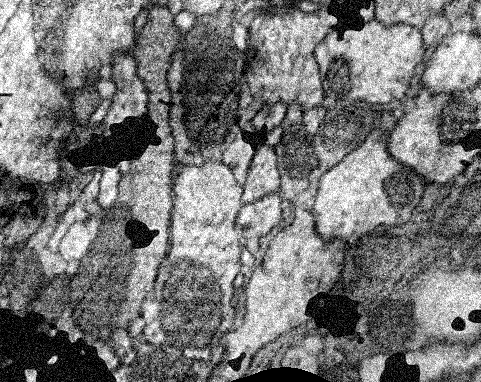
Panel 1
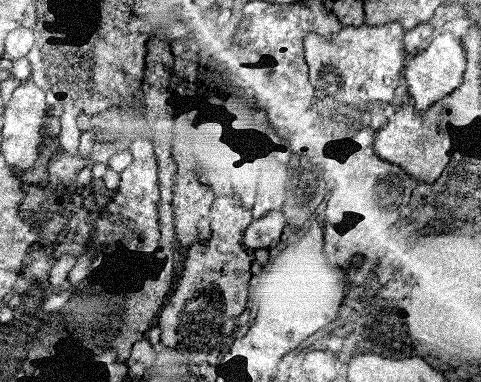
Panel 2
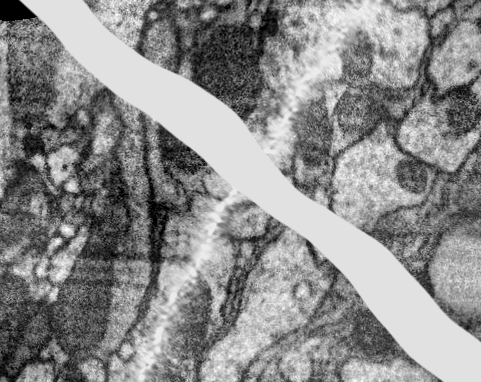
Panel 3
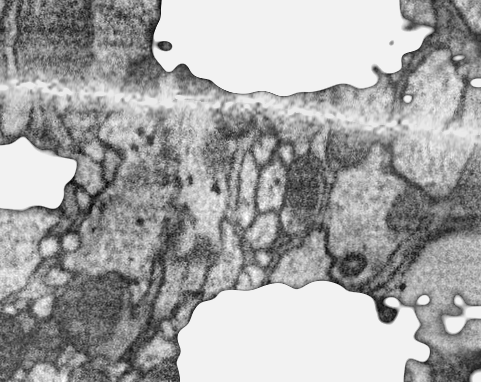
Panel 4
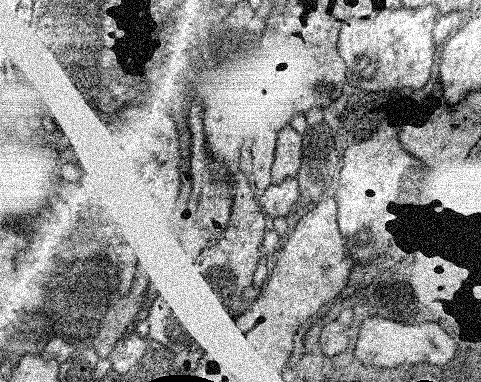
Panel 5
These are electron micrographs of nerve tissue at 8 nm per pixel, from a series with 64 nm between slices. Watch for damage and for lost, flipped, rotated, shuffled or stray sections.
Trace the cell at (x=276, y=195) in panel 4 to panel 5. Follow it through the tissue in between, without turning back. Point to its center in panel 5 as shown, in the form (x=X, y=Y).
(x=289, y=158)

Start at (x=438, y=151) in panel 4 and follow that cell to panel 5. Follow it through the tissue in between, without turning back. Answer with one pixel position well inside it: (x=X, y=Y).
(x=444, y=138)

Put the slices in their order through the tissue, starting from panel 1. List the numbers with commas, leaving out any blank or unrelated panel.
1, 3, 2, 5, 4

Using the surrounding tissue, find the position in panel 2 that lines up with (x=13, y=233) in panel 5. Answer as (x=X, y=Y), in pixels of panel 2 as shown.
(x=37, y=223)

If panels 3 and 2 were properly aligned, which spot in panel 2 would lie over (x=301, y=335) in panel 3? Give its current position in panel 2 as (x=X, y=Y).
(x=319, y=338)

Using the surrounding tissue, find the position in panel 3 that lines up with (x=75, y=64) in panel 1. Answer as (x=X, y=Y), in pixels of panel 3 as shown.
(x=52, y=93)

